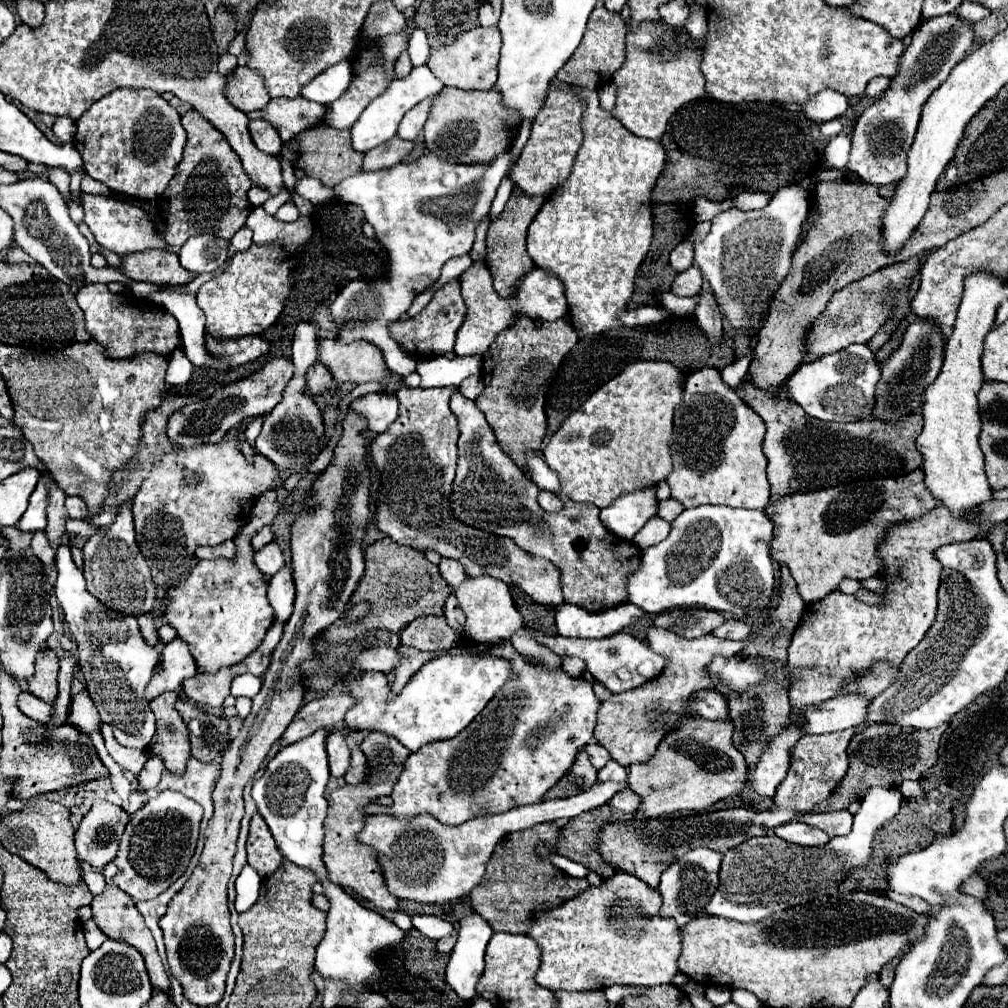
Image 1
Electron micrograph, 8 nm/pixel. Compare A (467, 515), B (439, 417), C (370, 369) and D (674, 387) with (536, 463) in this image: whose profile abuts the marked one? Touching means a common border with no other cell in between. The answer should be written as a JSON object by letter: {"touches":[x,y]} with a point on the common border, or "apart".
{"A":{"touches":[531,481]},"B":"apart","C":"apart","D":{"touches":[553,470]}}

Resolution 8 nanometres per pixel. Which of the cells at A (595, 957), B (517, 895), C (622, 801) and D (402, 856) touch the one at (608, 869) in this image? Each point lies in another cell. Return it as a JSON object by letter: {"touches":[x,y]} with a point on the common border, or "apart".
{"A":{"touches":[610,876]},"B":{"touches":[557,841]},"C":{"touches":[612,808]},"D":{"touches":[588,812]}}

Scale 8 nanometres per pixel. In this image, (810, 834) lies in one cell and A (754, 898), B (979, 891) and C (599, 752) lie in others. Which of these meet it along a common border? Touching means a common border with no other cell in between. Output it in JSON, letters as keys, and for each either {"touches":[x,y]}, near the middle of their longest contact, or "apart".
{"A":{"touches":[801,845]},"B":"apart","C":"apart"}

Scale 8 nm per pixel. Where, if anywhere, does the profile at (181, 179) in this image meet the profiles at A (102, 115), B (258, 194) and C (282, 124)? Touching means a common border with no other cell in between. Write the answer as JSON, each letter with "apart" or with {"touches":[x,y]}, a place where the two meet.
{"A":{"touches":[179,161]},"B":{"touches":[248,198]},"C":"apart"}

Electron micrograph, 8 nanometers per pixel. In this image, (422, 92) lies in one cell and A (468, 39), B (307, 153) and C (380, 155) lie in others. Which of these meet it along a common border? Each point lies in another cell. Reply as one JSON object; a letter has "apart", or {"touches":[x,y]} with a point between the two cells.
{"A":{"touches":[434,74]},"B":{"touches":[352,144]},"C":{"touches":[380,144]}}

